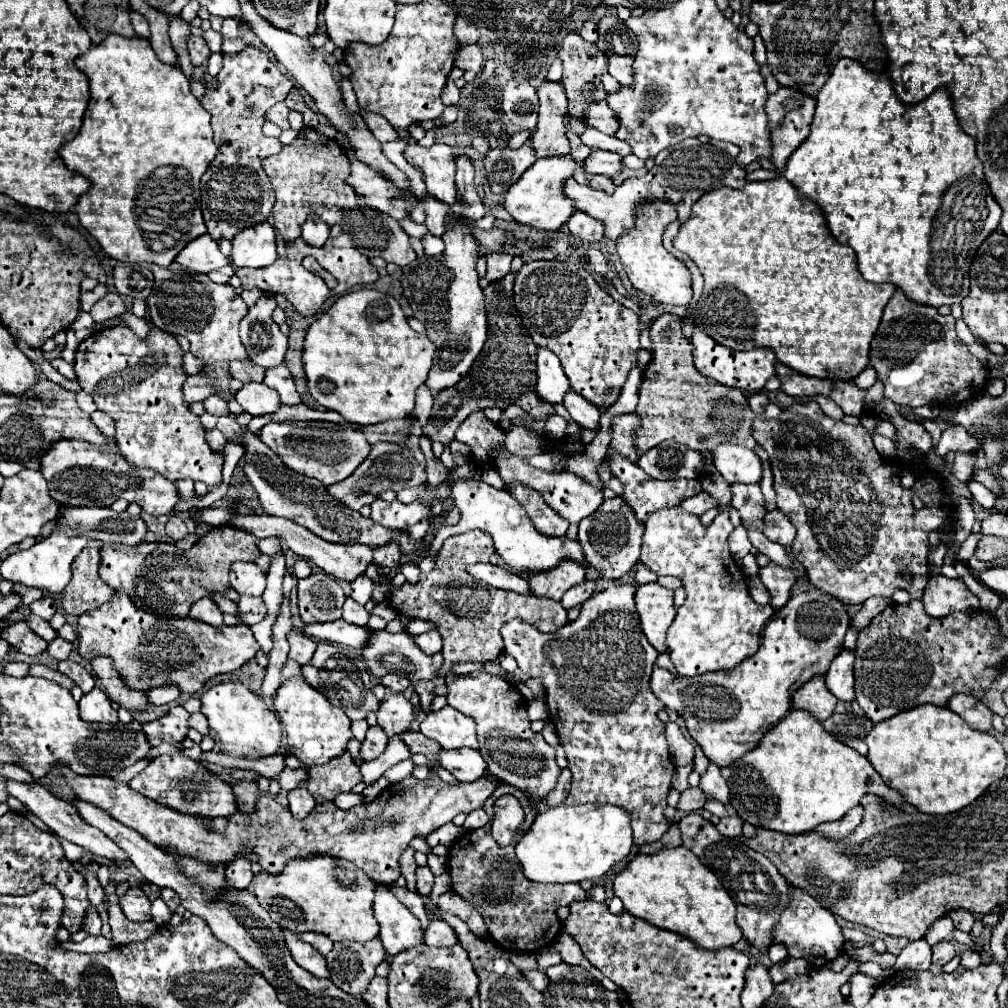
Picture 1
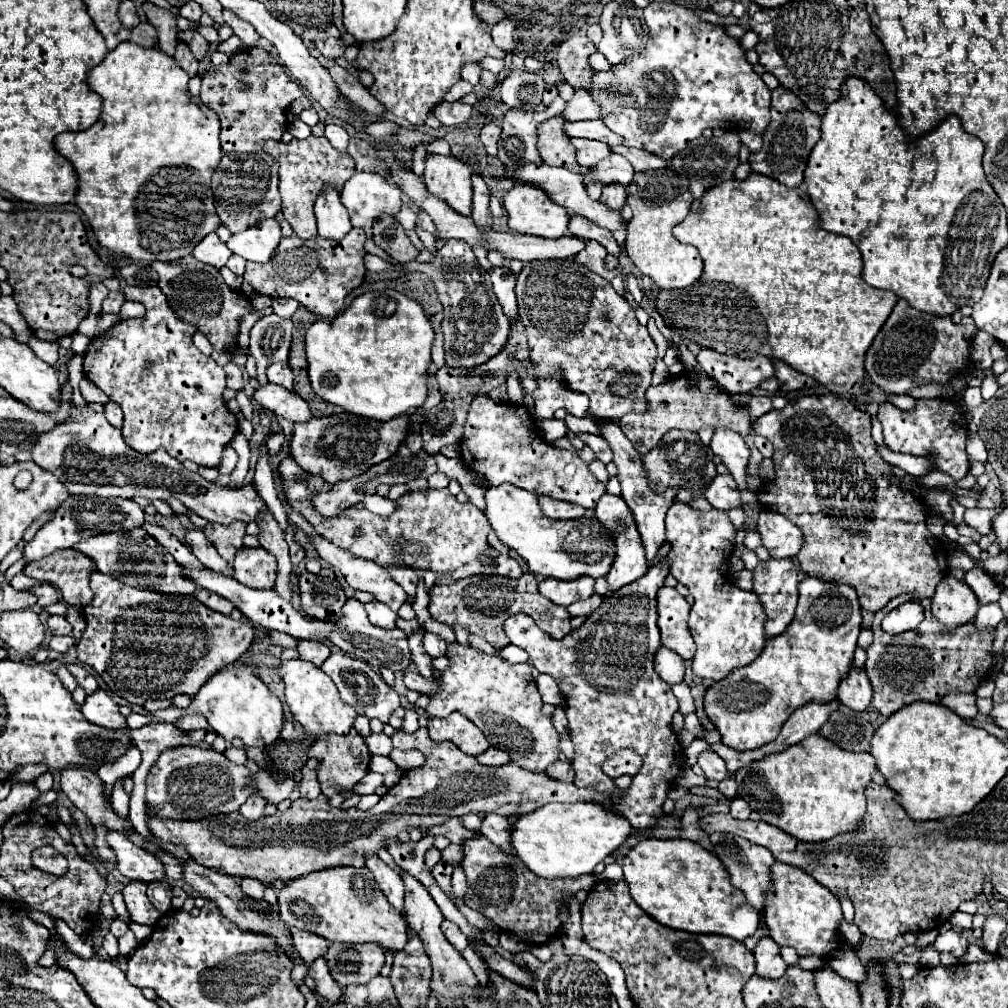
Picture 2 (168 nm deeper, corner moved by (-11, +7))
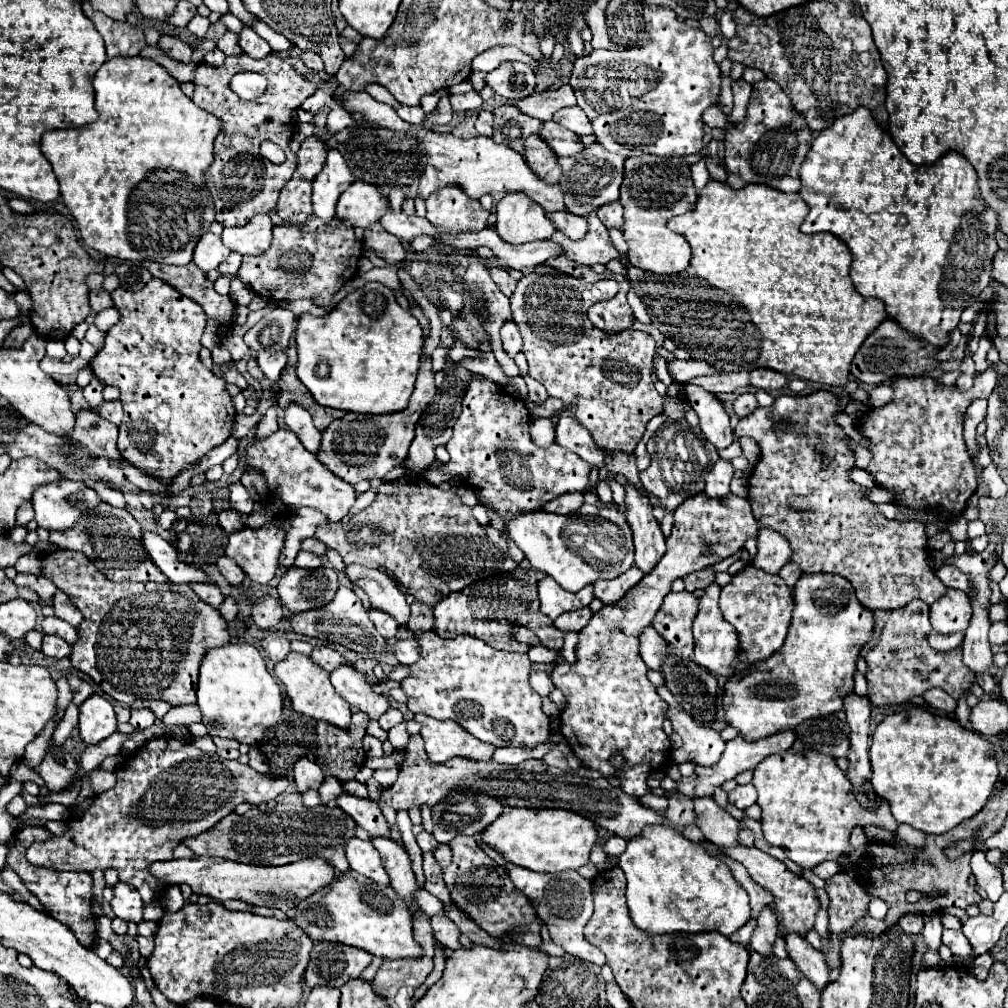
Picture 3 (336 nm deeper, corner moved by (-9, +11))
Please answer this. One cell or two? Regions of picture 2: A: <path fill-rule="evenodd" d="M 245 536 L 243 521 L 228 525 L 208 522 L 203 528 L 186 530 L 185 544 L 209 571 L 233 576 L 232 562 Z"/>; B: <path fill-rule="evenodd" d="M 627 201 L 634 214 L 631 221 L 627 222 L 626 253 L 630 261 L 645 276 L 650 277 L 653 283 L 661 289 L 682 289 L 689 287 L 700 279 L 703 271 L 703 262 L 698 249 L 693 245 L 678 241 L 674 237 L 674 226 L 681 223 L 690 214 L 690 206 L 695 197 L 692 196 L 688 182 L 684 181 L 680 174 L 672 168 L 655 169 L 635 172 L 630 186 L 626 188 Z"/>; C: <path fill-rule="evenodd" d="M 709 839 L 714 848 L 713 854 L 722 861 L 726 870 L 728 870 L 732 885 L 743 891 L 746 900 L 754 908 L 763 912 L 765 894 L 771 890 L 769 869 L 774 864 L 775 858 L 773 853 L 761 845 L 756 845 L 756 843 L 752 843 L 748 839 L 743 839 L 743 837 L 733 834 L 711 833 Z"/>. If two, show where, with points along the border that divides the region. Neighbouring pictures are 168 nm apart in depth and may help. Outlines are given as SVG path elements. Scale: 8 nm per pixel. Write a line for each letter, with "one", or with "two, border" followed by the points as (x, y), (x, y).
A: two, border (202, 529), (203, 534), (215, 550), (230, 564)
B: one
C: one

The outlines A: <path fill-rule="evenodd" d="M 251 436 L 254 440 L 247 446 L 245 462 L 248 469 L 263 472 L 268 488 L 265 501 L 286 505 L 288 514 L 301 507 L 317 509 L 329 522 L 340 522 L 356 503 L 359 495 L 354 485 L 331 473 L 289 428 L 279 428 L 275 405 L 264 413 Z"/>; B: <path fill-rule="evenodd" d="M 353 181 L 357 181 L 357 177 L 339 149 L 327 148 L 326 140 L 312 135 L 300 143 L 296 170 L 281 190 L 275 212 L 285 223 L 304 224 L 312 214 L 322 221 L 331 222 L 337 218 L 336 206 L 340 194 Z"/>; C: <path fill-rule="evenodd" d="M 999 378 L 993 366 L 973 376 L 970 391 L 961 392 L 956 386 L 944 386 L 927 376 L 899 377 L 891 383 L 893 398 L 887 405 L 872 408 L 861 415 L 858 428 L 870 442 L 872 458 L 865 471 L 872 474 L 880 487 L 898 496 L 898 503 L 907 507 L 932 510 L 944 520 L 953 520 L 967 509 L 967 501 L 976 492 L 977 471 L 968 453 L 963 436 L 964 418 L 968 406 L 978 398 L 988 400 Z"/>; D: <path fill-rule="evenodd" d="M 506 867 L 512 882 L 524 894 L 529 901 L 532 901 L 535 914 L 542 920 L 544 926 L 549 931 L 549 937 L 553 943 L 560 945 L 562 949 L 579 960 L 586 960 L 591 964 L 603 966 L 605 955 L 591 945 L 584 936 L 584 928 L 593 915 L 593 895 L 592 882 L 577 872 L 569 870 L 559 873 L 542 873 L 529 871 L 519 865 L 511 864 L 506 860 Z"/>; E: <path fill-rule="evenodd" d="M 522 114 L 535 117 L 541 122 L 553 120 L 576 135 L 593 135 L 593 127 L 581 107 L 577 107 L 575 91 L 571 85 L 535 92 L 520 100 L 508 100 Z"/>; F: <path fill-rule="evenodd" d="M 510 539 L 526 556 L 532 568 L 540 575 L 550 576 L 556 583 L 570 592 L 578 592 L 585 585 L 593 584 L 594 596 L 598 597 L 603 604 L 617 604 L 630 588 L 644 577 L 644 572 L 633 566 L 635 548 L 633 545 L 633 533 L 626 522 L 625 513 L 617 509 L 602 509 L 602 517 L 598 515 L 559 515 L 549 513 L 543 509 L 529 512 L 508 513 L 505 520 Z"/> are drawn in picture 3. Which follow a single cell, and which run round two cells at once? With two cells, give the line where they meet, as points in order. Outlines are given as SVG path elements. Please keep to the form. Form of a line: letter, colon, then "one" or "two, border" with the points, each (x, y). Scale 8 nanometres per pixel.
A: two, border (278, 427), (267, 436), (254, 439)
B: two, border (329, 148), (323, 166), (311, 183), (313, 213)
C: one
D: one
E: two, border (576, 106), (560, 108), (552, 116), (553, 119)
F: two, border (632, 566), (619, 575), (609, 579), (598, 579), (592, 583)

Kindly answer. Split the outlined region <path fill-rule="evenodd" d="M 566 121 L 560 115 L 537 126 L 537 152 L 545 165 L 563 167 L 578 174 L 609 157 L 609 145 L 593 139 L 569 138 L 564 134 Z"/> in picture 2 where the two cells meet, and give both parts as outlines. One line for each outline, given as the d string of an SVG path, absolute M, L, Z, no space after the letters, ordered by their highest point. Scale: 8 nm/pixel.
M560 115L550 117L537 126L537 152L545 165L563 167L578 174L584 168L576 162L576 149L570 143L570 138L564 134L566 121Z
M570 138L573 148L576 149L576 162L584 169L593 167L600 160L609 157L611 150L609 145L593 139Z

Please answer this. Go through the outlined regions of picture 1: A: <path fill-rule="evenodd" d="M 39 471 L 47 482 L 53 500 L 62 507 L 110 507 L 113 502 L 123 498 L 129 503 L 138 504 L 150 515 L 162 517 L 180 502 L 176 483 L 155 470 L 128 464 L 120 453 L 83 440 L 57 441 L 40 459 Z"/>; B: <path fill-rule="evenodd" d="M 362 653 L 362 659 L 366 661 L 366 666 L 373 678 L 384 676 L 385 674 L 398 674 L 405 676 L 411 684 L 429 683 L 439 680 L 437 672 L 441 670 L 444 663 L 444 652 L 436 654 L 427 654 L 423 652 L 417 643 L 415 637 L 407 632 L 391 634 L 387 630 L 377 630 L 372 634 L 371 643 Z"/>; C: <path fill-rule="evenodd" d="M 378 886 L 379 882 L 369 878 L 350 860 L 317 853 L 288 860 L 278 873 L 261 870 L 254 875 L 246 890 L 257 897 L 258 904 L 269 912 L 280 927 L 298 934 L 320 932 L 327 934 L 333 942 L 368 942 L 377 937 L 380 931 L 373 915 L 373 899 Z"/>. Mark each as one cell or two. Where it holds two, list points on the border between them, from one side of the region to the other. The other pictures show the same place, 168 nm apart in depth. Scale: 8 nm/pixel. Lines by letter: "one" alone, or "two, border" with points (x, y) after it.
A: one
B: one
C: one

